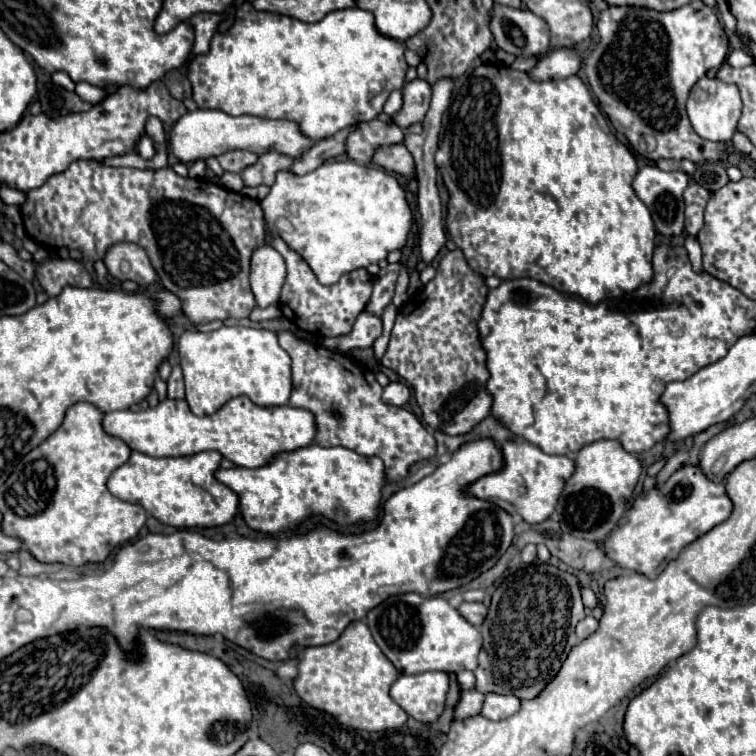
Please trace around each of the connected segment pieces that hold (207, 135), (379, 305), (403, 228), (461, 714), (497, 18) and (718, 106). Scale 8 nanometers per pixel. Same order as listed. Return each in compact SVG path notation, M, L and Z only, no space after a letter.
M195 110L187 112L179 118L179 122L171 128L171 140L169 146L173 154L181 162L195 162L195 160L207 160L209 156L219 156L229 150L249 150L255 154L265 152L281 152L285 156L291 156L293 160L299 160L303 152L307 152L313 146L313 140L309 140L301 130L299 124L293 120L267 120L257 116L231 116L223 110Z
M389 264L387 268L383 268L379 274L377 274L377 280L375 280L375 286L373 286L373 294L365 306L365 310L373 316L381 316L385 306L393 300L393 294L395 294L395 282L397 282L397 276L399 276L399 270L401 270L401 264Z
M329 160L305 176L297 176L289 170L279 172L269 196L261 200L261 208L269 232L279 234L297 254L301 254L321 284L335 284L347 272L385 260L391 250L405 246L413 224L405 190L397 178L387 174L383 168L357 164L353 160Z
M477 690L461 692L461 698L459 698L459 702L455 704L455 710L453 710L453 720L465 720L465 718L481 714L483 700L485 700L485 696Z
M493 4L489 28L499 48L515 56L541 56L549 50L547 22L527 8Z
M703 76L691 90L687 100L687 114L695 128L695 132L711 142L725 142L731 140L731 136L737 130L737 122L741 116L741 96L739 88L735 84L721 82L719 78Z

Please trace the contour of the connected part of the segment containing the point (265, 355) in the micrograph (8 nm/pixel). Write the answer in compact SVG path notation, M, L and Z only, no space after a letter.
M223 326L213 332L187 330L179 338L187 404L195 416L215 414L227 400L249 396L259 406L283 406L291 394L291 358L271 330Z

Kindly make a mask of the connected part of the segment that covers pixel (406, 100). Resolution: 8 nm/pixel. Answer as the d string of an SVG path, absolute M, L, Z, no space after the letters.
M415 78L403 88L403 108L395 114L393 122L401 128L407 128L413 122L421 122L429 110L431 102L431 86L427 80Z

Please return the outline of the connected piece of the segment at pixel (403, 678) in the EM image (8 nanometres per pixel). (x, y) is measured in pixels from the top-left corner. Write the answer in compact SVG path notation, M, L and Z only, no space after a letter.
M423 672L415 676L401 674L391 686L391 698L415 720L435 722L445 712L445 698L449 692L449 674L445 672Z

